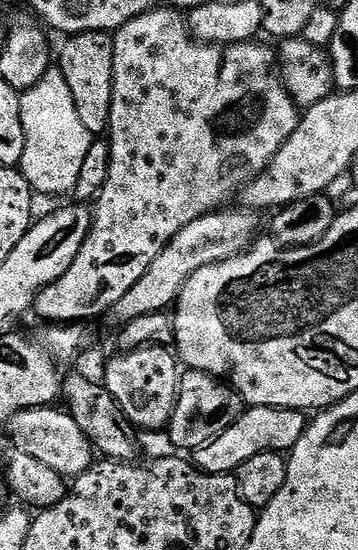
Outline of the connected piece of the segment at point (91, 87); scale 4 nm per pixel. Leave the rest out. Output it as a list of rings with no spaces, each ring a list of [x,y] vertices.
[[[97,30],[67,37],[65,42],[66,47],[63,48],[59,58],[57,55],[56,62],[64,80],[68,80],[72,100],[76,100],[76,113],[80,115],[84,128],[88,128],[90,134],[105,135],[110,128],[110,113],[112,112],[113,37],[105,30]]]

